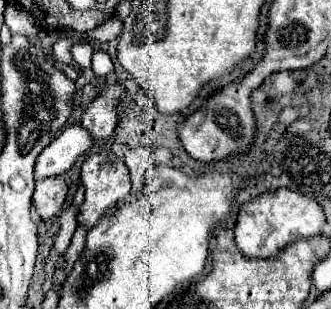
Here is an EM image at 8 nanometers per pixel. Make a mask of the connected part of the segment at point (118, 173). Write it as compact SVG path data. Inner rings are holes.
M92 153L84 159L80 181L86 187L86 197L76 221L86 229L92 229L108 207L130 193L126 165L122 161L112 161L104 153Z

